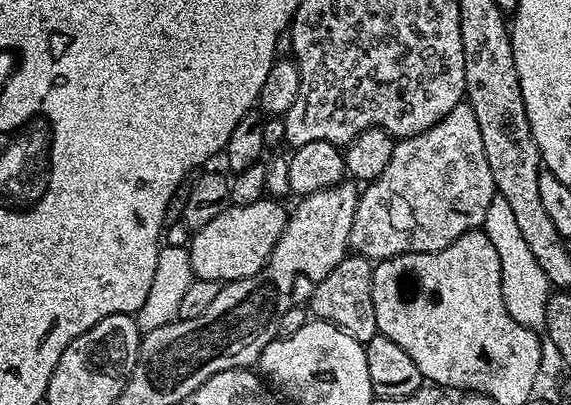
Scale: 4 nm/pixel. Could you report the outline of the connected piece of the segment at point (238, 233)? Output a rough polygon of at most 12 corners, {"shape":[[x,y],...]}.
{"shape":[[231,205],[194,230],[196,278],[240,281],[267,264],[288,210]]}

